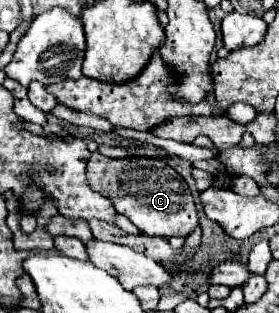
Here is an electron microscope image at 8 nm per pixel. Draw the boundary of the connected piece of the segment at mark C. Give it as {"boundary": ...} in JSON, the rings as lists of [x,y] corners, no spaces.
{"boundary":[[[93,152],[87,162],[87,182],[95,192],[107,196],[115,210],[127,216],[147,236],[187,238],[199,226],[191,190],[187,194],[187,182],[169,166],[155,168],[149,158],[113,160]]]}

